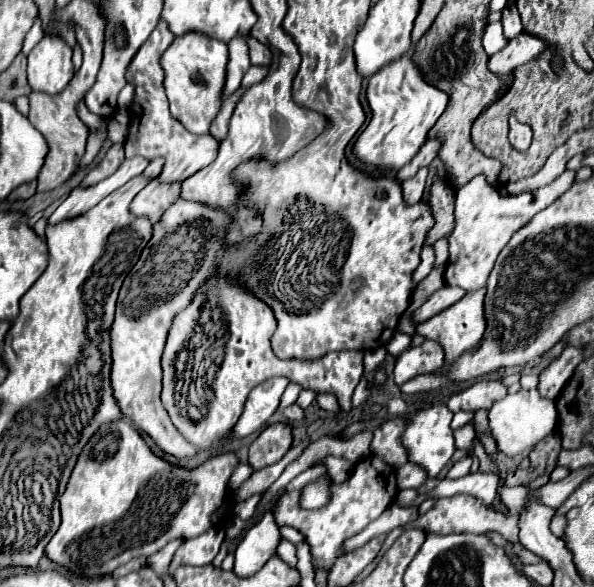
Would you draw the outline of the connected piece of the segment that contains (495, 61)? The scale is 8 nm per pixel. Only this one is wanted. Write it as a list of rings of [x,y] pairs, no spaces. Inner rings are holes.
[[[522,33],[514,37],[498,55],[490,57],[490,71],[494,71],[494,75],[498,75],[500,79],[509,79],[510,71],[514,71],[524,61],[536,59],[542,53],[542,49],[542,39]]]

